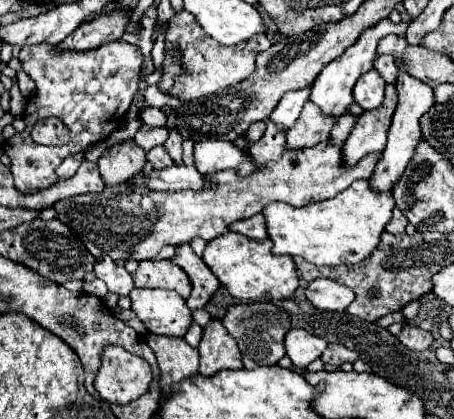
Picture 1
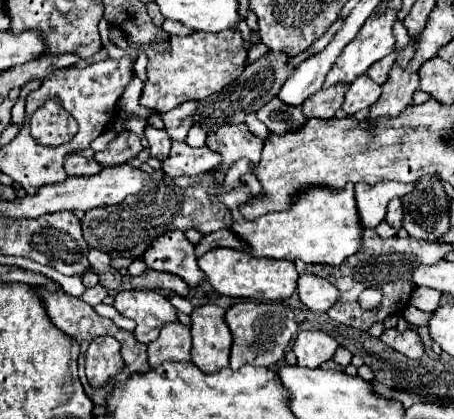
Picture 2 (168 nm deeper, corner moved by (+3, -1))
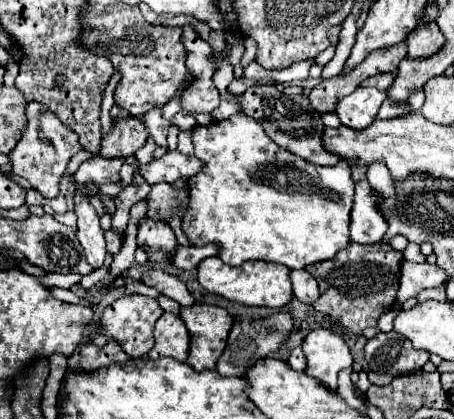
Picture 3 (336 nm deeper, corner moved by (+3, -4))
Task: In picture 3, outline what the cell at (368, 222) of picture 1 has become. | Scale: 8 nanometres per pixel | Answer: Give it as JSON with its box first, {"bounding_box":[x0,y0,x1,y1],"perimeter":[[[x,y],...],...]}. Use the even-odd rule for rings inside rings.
{"bounding_box":[182,116,354,268],"perimeter":[[[230,116],[210,126],[192,128],[194,154],[204,160],[204,170],[188,180],[190,208],[182,218],[182,228],[192,244],[220,244],[220,258],[230,266],[246,260],[264,260],[284,264],[288,268],[306,268],[322,260],[334,258],[350,244],[348,226],[354,198],[354,182],[348,178],[348,166],[316,166],[300,156],[276,146],[260,122],[250,116]]]}

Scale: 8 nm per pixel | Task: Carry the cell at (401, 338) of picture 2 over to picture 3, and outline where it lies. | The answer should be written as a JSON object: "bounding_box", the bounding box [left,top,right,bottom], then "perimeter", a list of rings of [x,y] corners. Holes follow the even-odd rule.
{"bounding_box":[364,332,428,372],"perimeter":[[[378,332],[364,346],[364,358],[374,372],[408,372],[420,370],[428,358],[428,350],[416,350],[408,338],[398,332]]]}

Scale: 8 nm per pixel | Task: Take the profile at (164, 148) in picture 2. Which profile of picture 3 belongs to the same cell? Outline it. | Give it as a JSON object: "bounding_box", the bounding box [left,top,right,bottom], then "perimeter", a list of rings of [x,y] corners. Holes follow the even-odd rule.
{"bounding_box":[142,108,170,148],"perimeter":[[[160,108],[150,110],[148,114],[144,114],[142,122],[144,122],[144,126],[146,126],[148,136],[156,142],[156,146],[166,148],[166,136],[168,136],[168,126],[170,126],[170,122],[162,120],[162,116],[160,116]]]}

